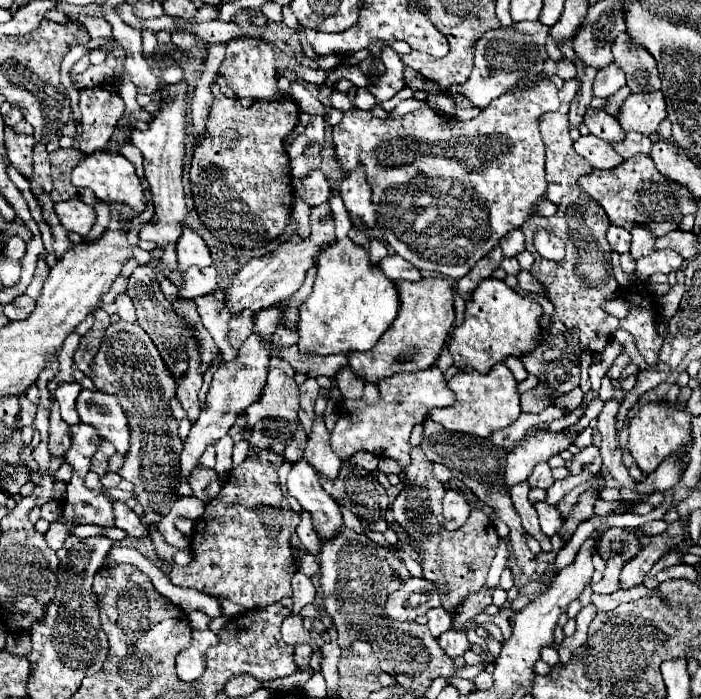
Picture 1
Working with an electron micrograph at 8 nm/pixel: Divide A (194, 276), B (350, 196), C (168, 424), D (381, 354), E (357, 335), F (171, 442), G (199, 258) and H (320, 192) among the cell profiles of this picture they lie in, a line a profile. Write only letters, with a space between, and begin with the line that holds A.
A
B
C F
D
E
G
H

